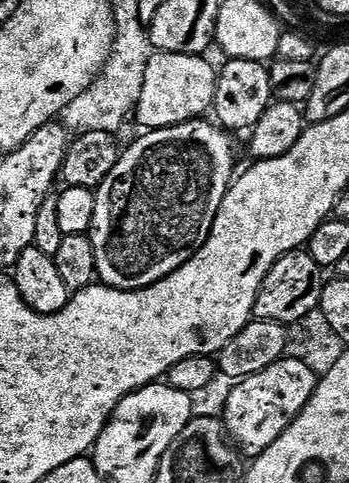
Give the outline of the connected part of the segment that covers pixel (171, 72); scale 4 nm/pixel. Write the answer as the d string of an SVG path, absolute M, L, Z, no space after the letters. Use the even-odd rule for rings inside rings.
M154 51L144 74L143 93L136 110L137 122L143 128L157 129L175 127L190 119L205 116L214 106L218 84L218 71L208 60L200 55Z

